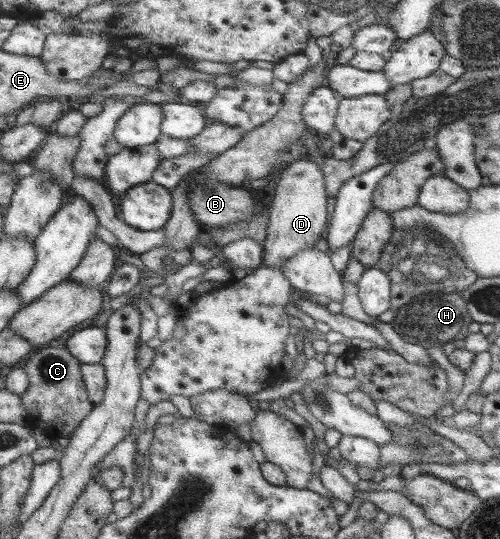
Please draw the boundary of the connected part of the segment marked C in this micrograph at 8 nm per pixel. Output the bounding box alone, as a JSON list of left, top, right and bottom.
[20,347,94,438]

